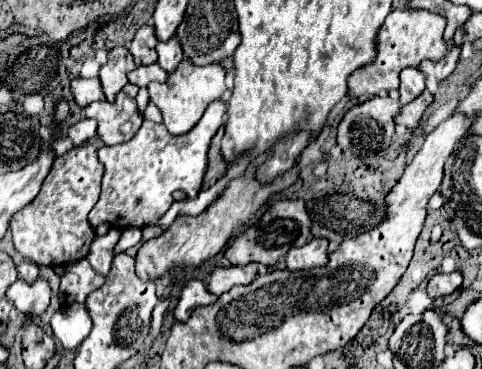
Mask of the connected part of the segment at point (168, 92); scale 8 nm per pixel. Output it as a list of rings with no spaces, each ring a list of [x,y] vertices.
[[[182,61],[180,69],[170,73],[164,83],[150,83],[148,85],[150,101],[162,111],[164,125],[172,135],[188,133],[200,121],[200,117],[206,111],[208,103],[222,97],[222,93],[226,91],[224,75],[226,75],[226,71],[218,63],[198,67],[192,61]]]

